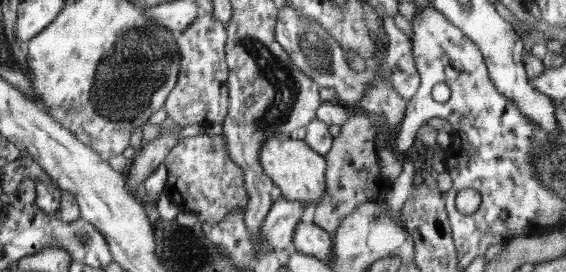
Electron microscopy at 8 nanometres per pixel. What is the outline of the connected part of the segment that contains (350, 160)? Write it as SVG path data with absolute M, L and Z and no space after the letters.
M345 107L350 117L342 124L338 136L333 138L330 152L325 156L327 161L326 192L316 204L316 212L314 212L314 223L330 234L334 234L342 220L362 202L384 197L392 183L380 175L375 148L378 128L372 125L369 114L354 115L353 107Z

